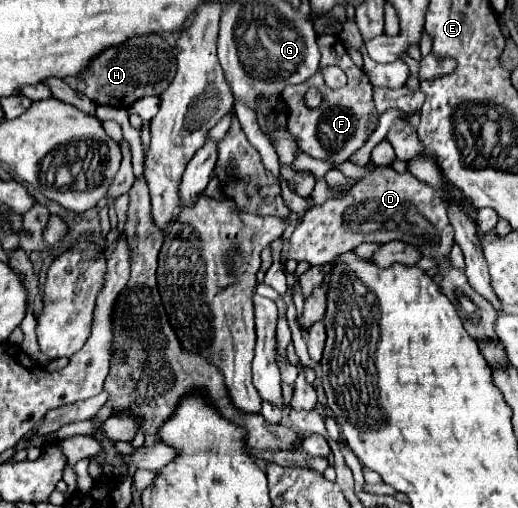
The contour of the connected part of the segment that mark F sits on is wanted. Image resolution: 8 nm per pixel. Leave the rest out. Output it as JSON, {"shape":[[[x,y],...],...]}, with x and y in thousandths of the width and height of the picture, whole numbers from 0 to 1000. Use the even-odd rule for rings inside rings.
{"shape":[[[624,67],[612,75],[612,87],[620,98],[620,130],[635,130],[635,126],[654,130],[670,146],[670,165],[654,177],[639,177],[627,169],[620,142],[612,142],[585,165],[554,169],[546,177],[546,201],[554,209],[554,248],[573,268],[581,299],[597,303],[600,311],[627,315],[627,319],[639,319],[643,327],[654,327],[666,315],[674,315],[674,307],[681,299],[689,299],[712,276],[712,268],[720,260],[716,236],[732,232],[732,220],[724,217],[720,173],[716,173],[705,142],[681,126],[662,83],[643,67]],[[597,173],[620,177],[624,197],[612,213],[597,213],[589,205],[589,185]]]}

